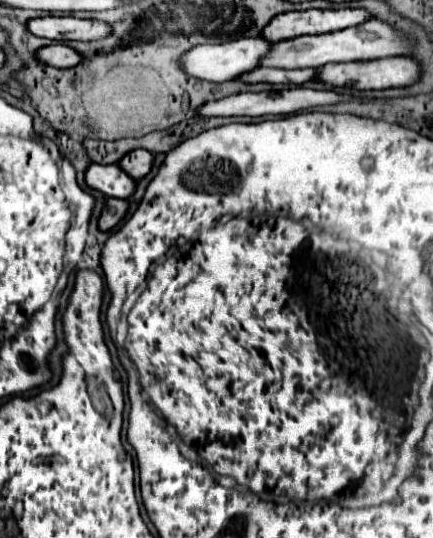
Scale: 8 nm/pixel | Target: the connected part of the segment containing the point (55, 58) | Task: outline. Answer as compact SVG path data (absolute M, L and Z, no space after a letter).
M49 44L35 52L35 58L53 68L71 68L79 62L79 54L63 44Z

